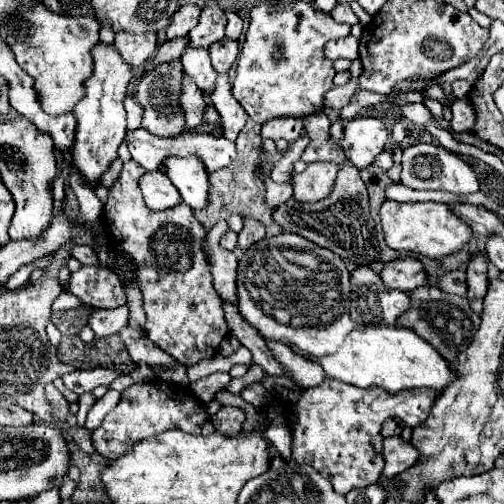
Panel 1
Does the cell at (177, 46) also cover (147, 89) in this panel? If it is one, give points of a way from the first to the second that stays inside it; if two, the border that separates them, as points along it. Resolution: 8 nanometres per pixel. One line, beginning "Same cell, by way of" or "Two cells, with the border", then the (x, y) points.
Two cells, with the border (144, 71), (152, 71), (157, 65), (167, 64), (168, 62), (174, 61), (175, 59), (181, 58)

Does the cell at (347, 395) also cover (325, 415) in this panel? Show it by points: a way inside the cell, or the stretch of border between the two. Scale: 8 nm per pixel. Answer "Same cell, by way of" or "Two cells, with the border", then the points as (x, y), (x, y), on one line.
Same cell, by way of (334, 412)

